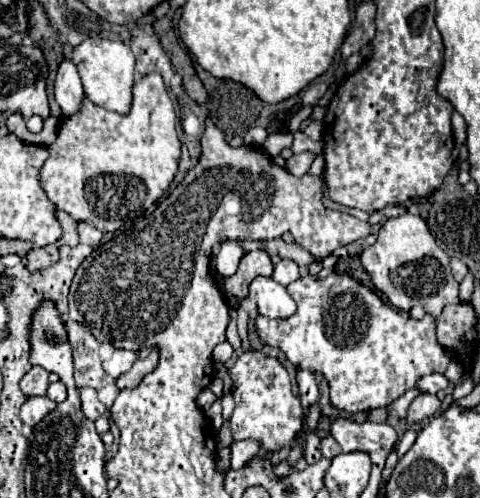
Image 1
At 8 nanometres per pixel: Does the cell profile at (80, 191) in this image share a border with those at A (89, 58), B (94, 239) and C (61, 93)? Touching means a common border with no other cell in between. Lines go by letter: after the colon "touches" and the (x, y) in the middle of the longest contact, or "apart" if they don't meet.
A: touches (111, 110)
B: touches (92, 225)
C: touches (74, 113)

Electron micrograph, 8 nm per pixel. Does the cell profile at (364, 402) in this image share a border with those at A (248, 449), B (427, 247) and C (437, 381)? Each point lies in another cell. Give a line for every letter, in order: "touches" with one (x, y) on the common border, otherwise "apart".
A: apart
B: touches (397, 308)
C: touches (426, 375)

